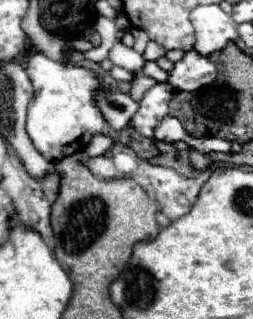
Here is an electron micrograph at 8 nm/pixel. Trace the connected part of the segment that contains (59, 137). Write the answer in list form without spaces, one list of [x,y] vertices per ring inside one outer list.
[[[32,54],[26,64],[26,74],[34,86],[34,100],[28,106],[26,130],[36,150],[50,162],[82,152],[94,134],[100,134],[106,120],[94,104],[94,94],[100,90],[96,76],[80,66],[52,62],[44,54]]]

